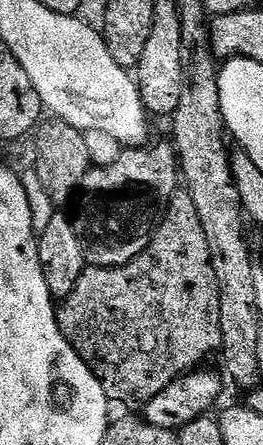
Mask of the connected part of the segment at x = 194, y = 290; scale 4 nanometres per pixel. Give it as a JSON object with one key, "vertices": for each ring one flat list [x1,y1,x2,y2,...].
{"vertices":[[175,191,164,211,154,238,131,263,123,267,87,266,80,281,76,281,76,289,72,289,57,308,64,337,92,369,100,385,104,385,104,393,114,405,150,403,152,397,164,393,172,381,187,371,201,368,205,364,202,362,222,345,224,292,218,287,208,237,204,237,204,225,200,225,190,192]]}

